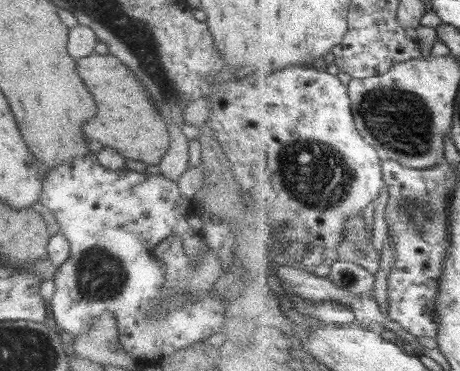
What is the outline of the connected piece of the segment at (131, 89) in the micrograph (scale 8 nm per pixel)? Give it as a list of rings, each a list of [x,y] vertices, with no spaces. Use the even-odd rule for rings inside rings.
[[[93,53],[76,60],[77,74],[87,86],[96,106],[95,116],[81,126],[85,138],[119,150],[118,154],[125,159],[157,165],[169,148],[170,138],[160,114],[149,102],[145,90],[141,90],[141,83],[133,78],[134,74],[118,58],[109,53]]]

